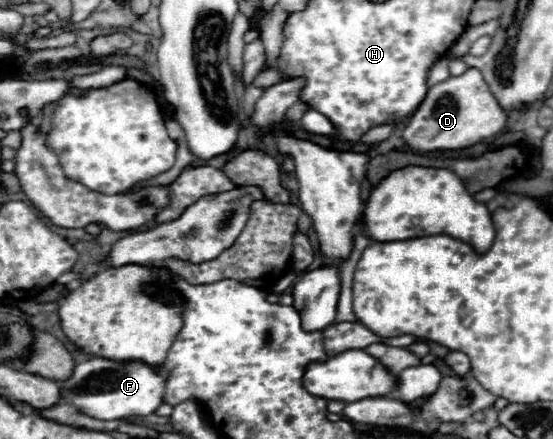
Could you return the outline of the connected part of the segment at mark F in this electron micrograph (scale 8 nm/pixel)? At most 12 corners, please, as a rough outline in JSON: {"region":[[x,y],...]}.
{"region":[[91,357],[59,383],[93,419],[151,415],[167,373]]}

